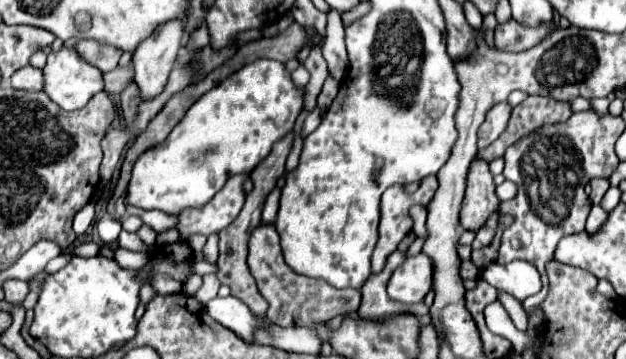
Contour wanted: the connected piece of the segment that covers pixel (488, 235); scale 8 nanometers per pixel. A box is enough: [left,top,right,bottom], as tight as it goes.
[471,214,499,250]

